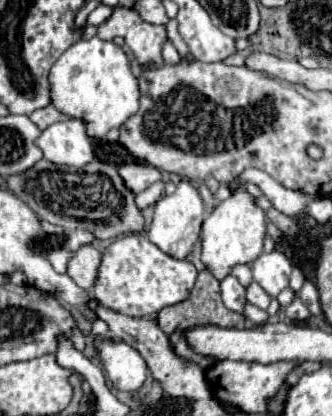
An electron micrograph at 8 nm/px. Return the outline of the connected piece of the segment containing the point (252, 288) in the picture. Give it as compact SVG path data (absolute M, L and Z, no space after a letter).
M252 282L252 284L248 286L246 298L248 298L250 304L254 304L254 306L258 306L258 308L262 308L262 310L266 310L268 304L270 304L270 300L272 300L272 298L264 292L264 288L260 288L256 282Z

